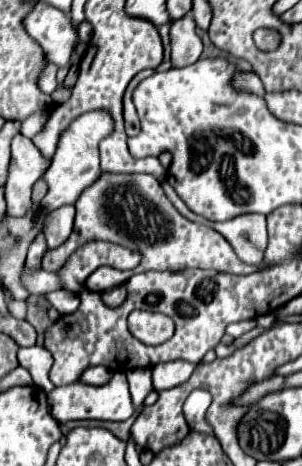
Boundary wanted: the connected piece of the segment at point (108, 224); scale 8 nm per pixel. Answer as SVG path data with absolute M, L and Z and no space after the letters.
M102 174L90 188L86 188L76 200L76 222L70 238L52 250L46 250L42 256L42 268L48 272L58 270L66 258L80 246L80 242L90 240L110 240L126 248L138 250L142 254L142 264L134 270L112 272L112 268L102 266L88 276L86 288L92 292L104 292L106 288L122 286L134 274L148 270L184 270L184 268L208 268L230 274L250 274L264 264L248 266L240 262L228 246L226 238L216 230L190 222L184 218L172 202L166 198L160 182L150 174Z

